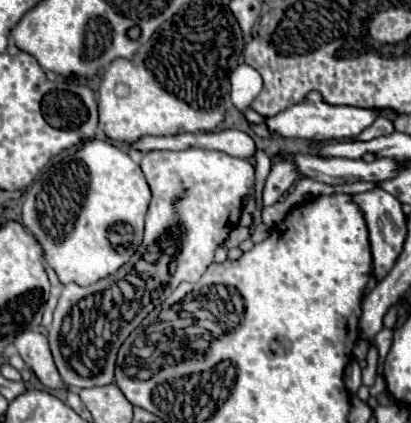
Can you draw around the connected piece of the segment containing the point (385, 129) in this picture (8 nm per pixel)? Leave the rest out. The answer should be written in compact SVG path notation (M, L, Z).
M379 116L369 128L365 128L357 138L351 138L351 140L353 140L353 142L369 142L369 140L373 140L373 138L389 136L389 134L393 134L393 132L395 132L393 122L387 120L387 118L383 118L383 116Z

